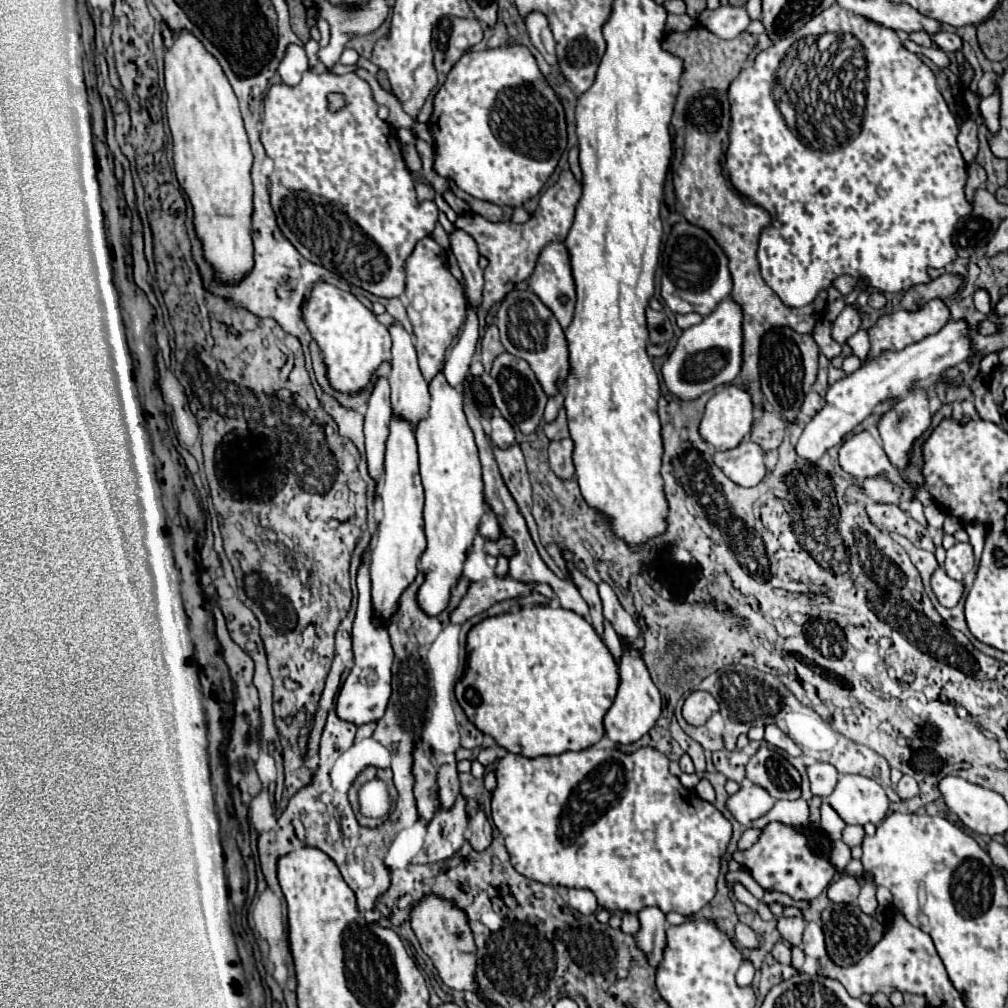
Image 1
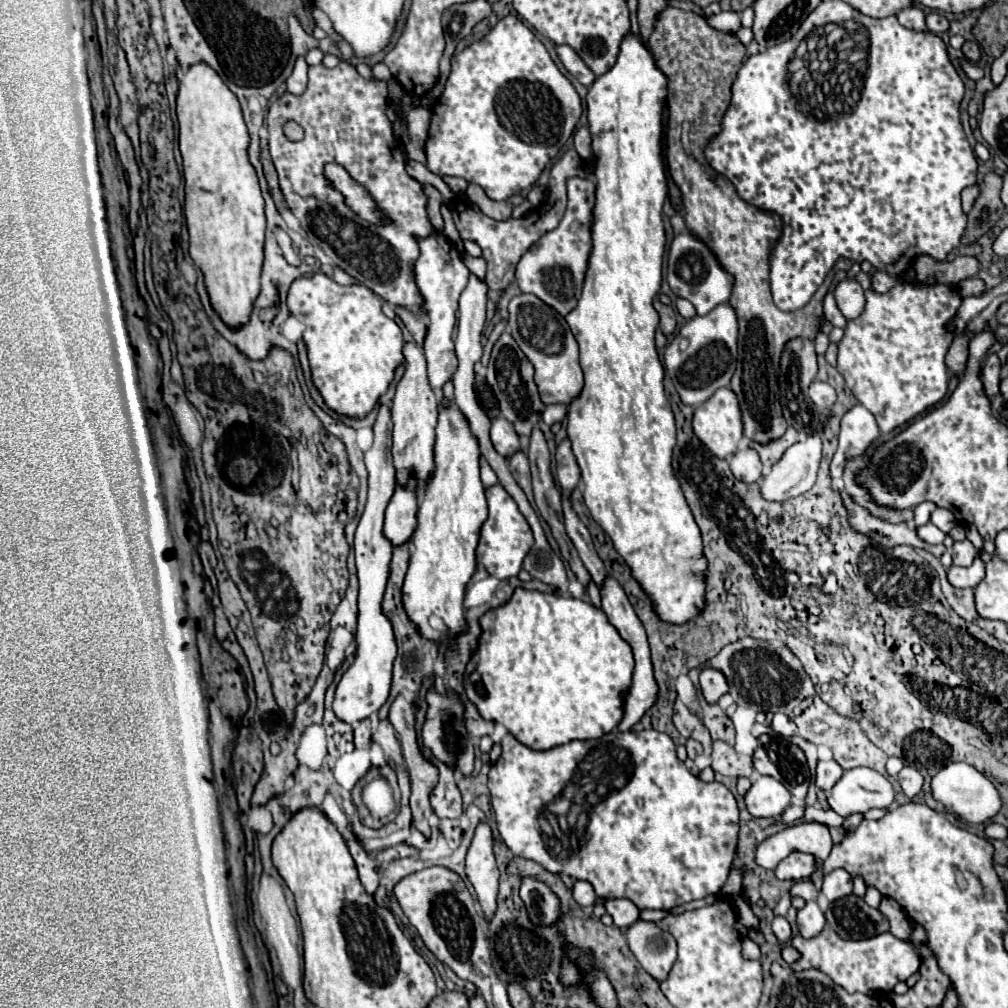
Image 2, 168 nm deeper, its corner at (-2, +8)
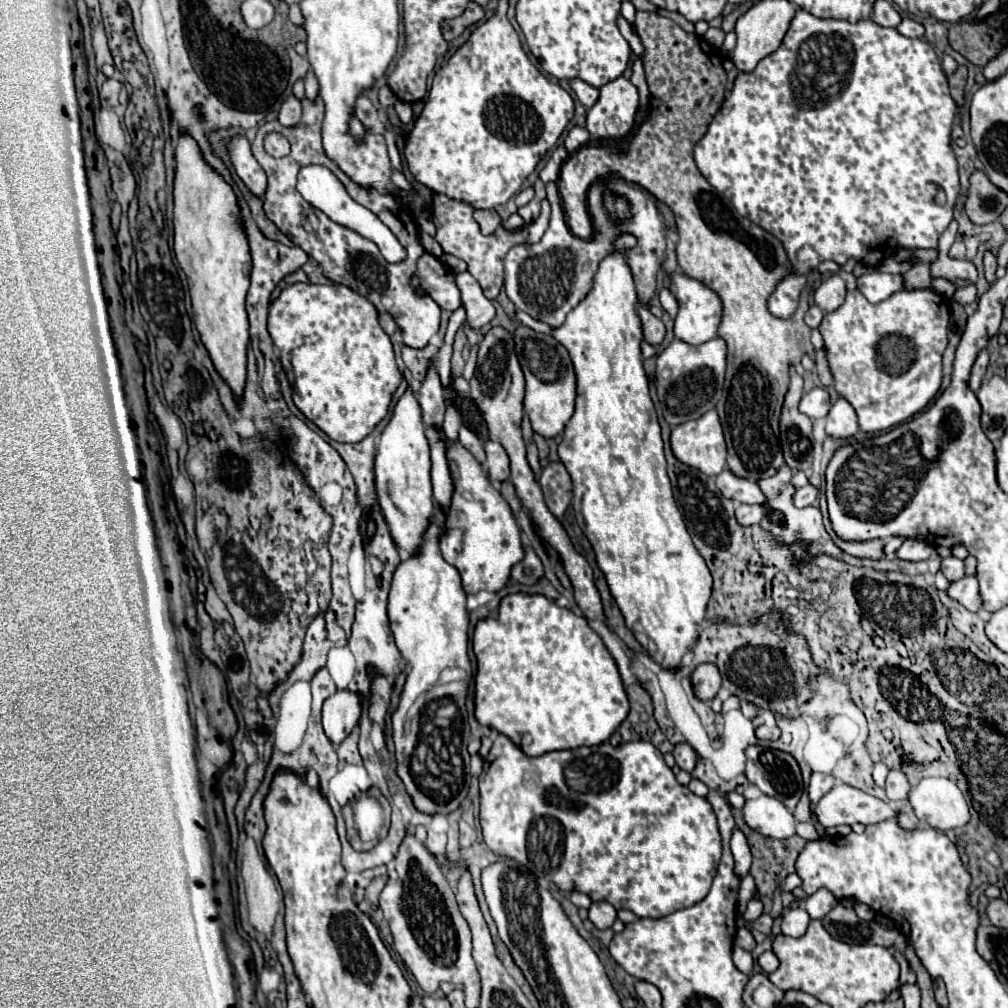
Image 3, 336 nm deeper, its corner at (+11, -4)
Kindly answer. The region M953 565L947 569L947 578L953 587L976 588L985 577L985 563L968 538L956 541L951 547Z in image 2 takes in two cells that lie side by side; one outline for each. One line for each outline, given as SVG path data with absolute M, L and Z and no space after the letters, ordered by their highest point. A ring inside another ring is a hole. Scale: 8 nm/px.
M968 538L963 541L956 541L951 547L951 554L953 557L953 564L960 567L968 567L978 555L977 549L969 541Z
M976 556L972 565L968 567L960 567L951 565L947 569L947 578L953 587L960 589L976 588L980 581L985 577L985 563L981 561L980 556Z

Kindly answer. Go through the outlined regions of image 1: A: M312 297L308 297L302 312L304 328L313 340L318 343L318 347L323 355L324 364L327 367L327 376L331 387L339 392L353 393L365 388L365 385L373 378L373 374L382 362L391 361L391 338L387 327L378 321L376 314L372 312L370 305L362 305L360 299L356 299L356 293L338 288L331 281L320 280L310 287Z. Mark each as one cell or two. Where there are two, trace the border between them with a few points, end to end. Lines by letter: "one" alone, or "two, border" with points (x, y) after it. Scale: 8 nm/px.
A: one

